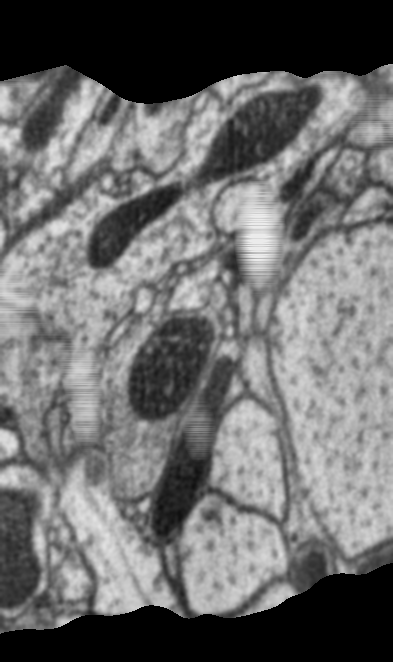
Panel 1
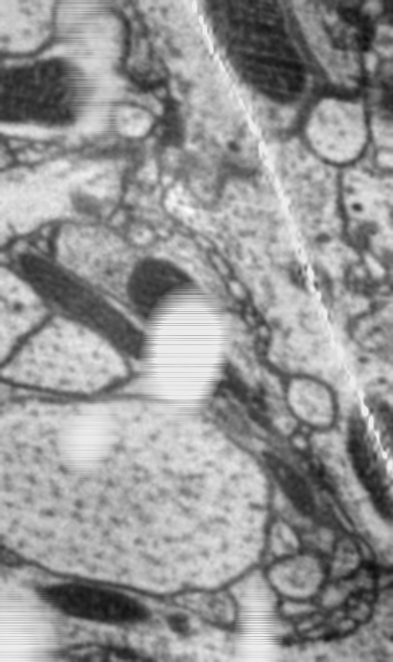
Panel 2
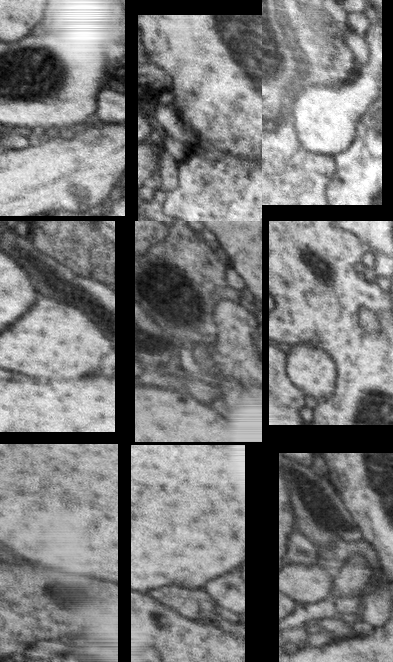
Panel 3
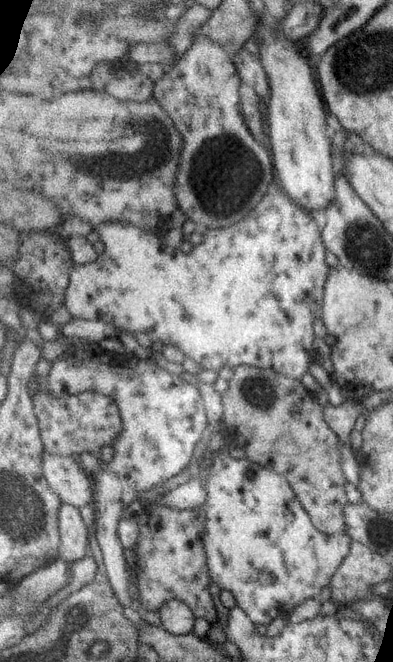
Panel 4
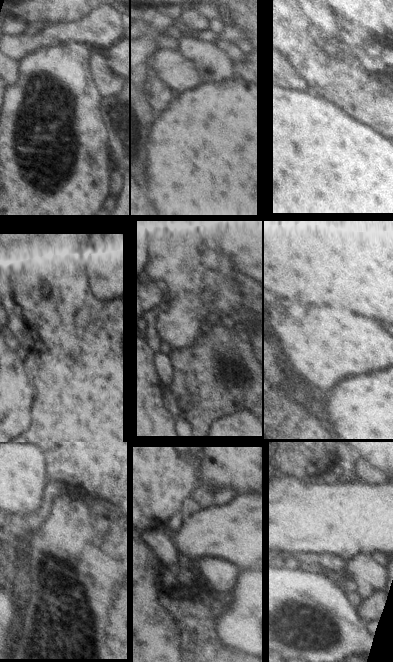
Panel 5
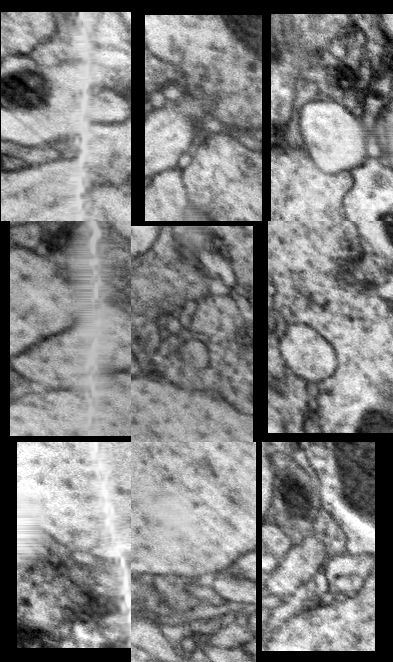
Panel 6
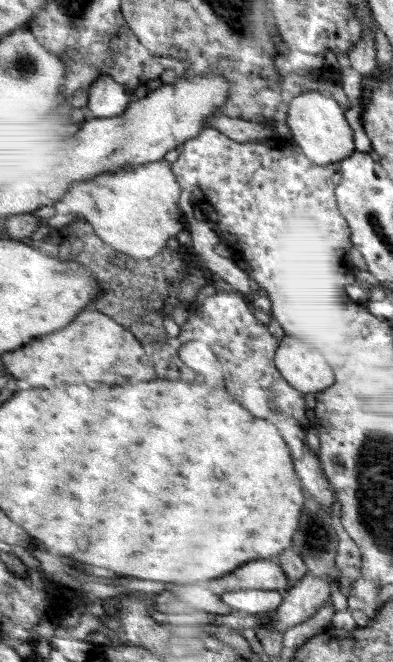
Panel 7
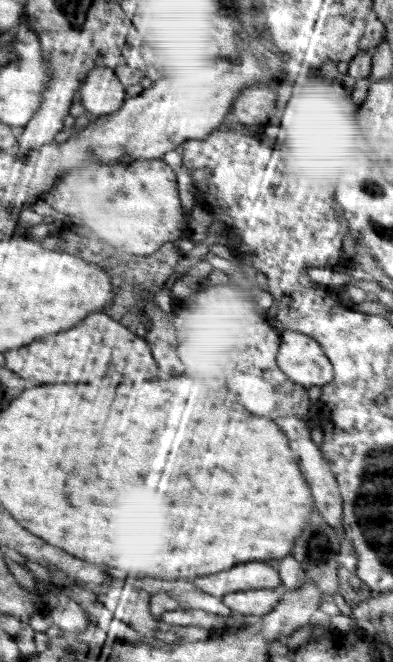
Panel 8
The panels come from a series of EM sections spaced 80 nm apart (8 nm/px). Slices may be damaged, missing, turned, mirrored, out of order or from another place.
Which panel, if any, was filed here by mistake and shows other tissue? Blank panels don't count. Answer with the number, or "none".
4

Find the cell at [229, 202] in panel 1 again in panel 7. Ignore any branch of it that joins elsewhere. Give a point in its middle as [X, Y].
[306, 369]

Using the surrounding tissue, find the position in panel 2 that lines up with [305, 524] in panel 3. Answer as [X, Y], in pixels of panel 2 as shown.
[291, 519]

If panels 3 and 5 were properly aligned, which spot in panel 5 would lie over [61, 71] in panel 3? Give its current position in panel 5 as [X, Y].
[256, 618]

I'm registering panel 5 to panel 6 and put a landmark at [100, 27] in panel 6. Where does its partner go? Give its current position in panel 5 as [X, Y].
[206, 658]

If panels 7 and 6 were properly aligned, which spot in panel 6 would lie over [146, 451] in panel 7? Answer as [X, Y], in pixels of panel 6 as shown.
[139, 443]

